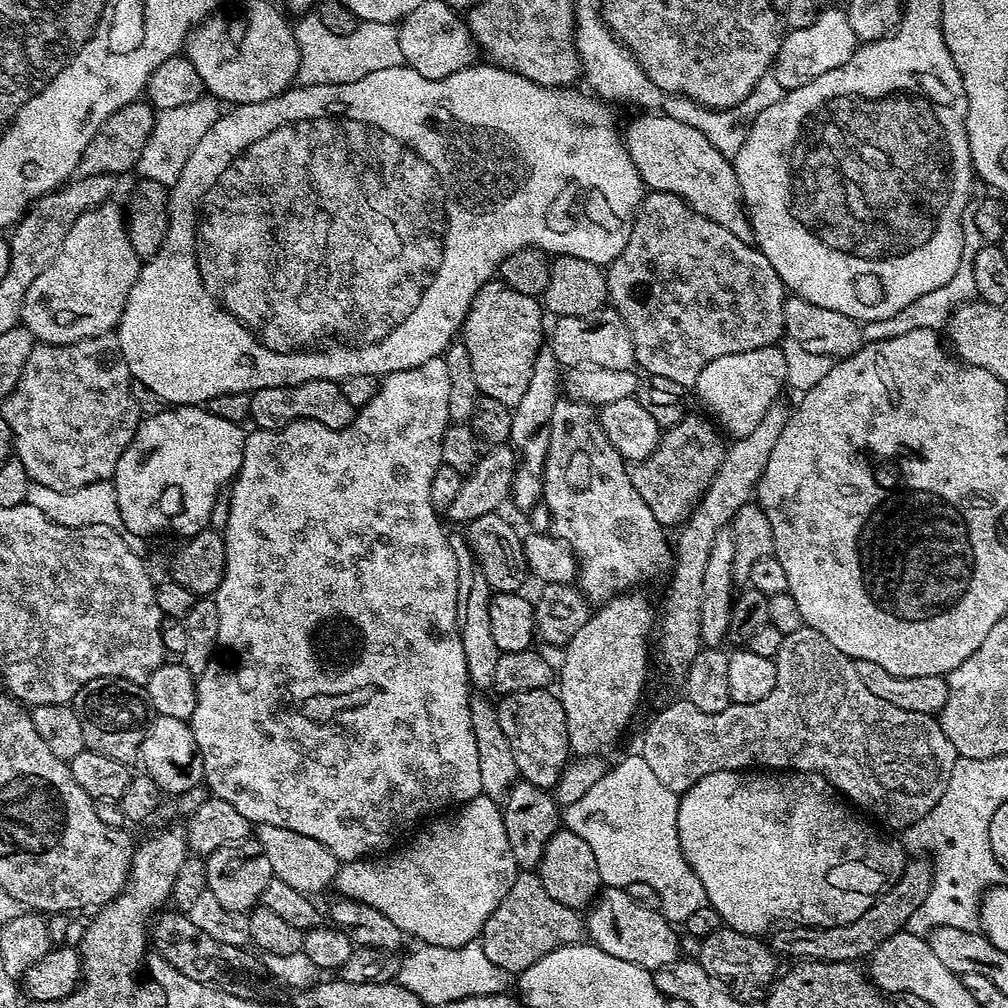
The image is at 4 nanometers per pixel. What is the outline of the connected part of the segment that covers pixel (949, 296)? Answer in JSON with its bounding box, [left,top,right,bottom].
[861,206,985,343]

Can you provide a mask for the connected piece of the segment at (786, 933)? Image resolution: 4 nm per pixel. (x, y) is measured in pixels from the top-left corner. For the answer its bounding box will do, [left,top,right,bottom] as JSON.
[770,859,933,964]

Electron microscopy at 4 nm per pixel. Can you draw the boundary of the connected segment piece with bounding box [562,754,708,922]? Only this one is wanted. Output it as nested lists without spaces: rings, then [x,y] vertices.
[[[639,754],[624,756],[616,768],[609,767],[604,777],[578,802],[562,812],[563,827],[583,838],[594,850],[601,885],[628,889],[634,882],[654,886],[660,899],[659,911],[669,922],[682,922],[707,904],[706,890],[698,882],[698,874],[686,862],[678,838],[678,806],[680,796],[666,790]]]

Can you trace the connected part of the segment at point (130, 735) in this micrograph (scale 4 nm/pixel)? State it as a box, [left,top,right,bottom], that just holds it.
[70,678,150,762]

